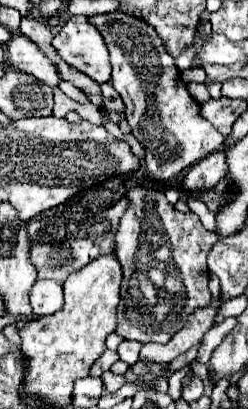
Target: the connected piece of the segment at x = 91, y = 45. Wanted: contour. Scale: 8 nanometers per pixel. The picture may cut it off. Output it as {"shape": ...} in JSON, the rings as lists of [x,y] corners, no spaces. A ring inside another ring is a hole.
{"shape":[[[72,16],[54,36],[52,46],[66,64],[84,72],[98,84],[110,80],[108,48],[100,32],[88,24],[86,16]]]}

